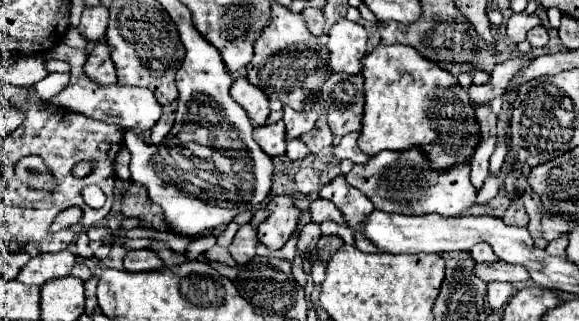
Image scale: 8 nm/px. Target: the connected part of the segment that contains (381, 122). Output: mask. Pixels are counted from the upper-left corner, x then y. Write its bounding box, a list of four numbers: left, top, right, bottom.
[358,44,480,168]

